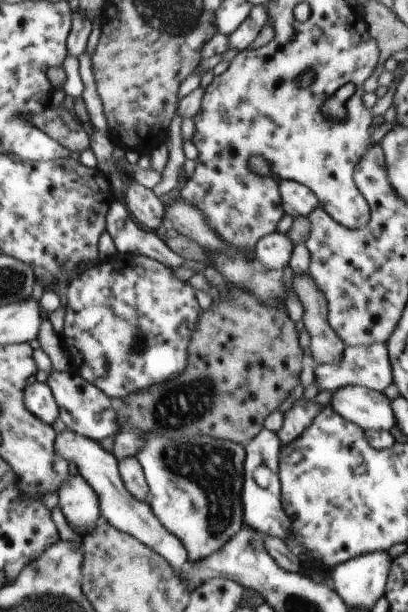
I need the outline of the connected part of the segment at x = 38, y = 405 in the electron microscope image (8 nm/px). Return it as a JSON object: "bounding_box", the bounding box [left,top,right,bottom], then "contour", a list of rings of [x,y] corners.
{"bounding_box":[25,382,60,425],"contour":[[[34,382],[28,385],[25,390],[25,401],[28,409],[48,425],[52,425],[60,417],[59,402],[56,401],[48,382]]]}

